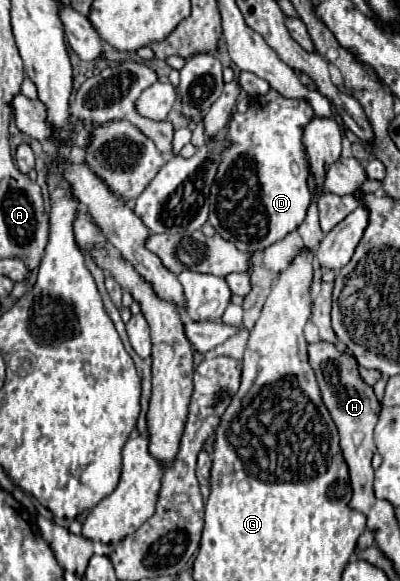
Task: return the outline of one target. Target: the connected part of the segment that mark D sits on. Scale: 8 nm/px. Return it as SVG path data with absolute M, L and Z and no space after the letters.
M272 88L268 94L254 98L244 114L232 114L226 132L230 146L222 150L222 162L210 190L210 224L218 230L216 234L236 244L240 250L260 252L262 248L268 248L272 242L296 230L306 218L312 194L308 186L308 154L302 134L310 118L314 118L314 112L304 100L286 100Z

